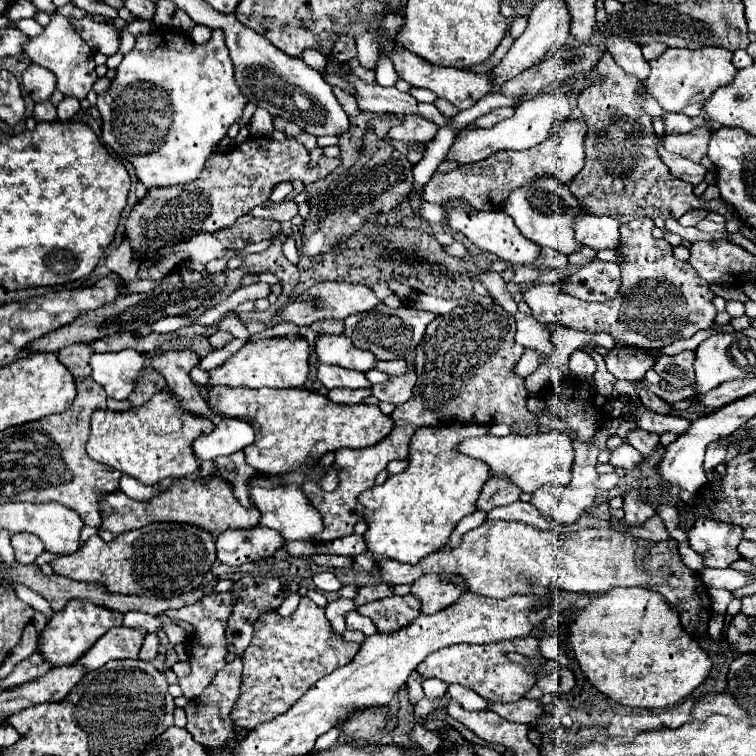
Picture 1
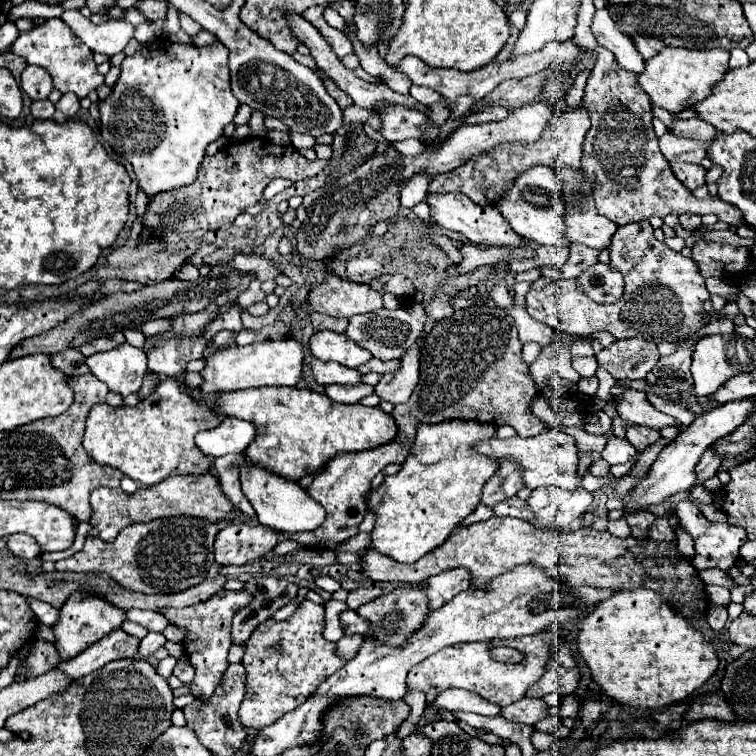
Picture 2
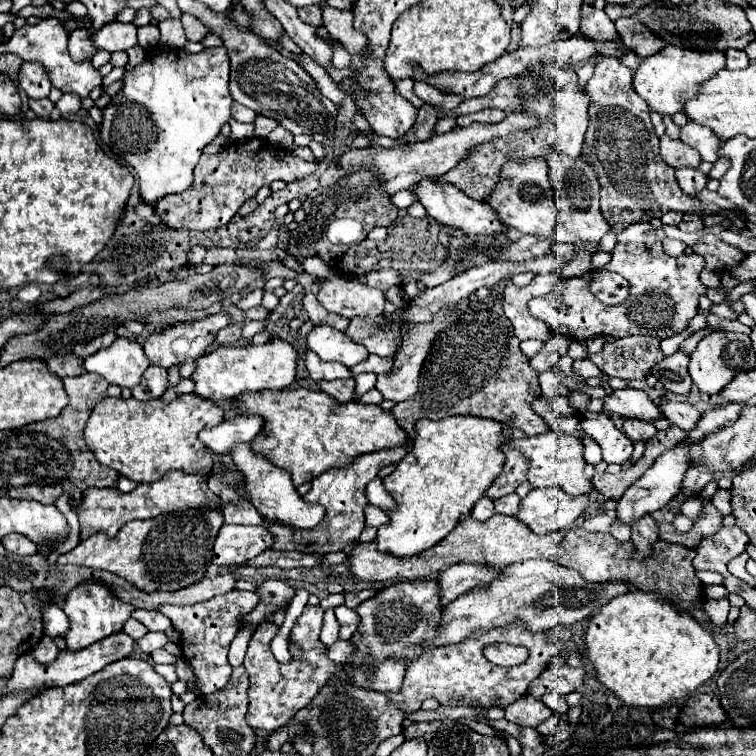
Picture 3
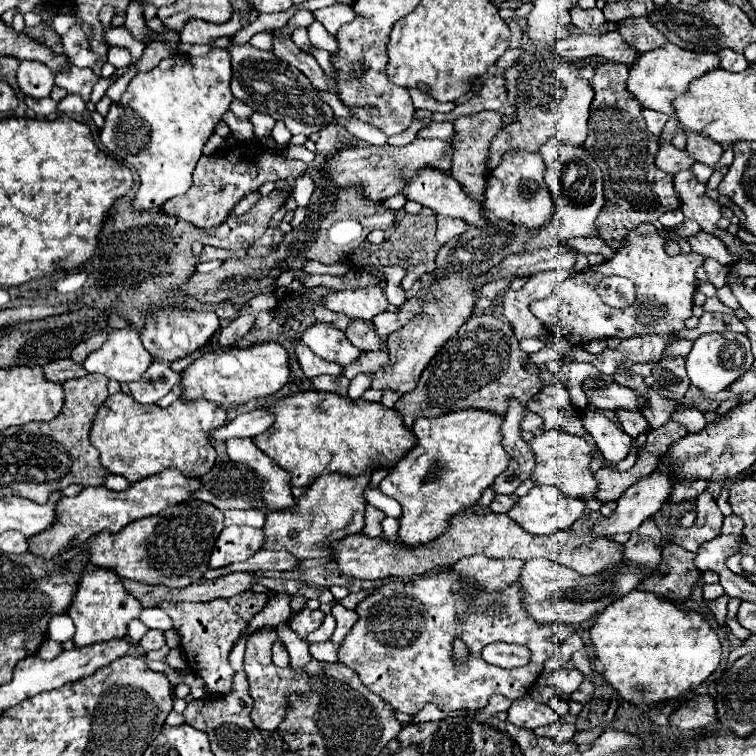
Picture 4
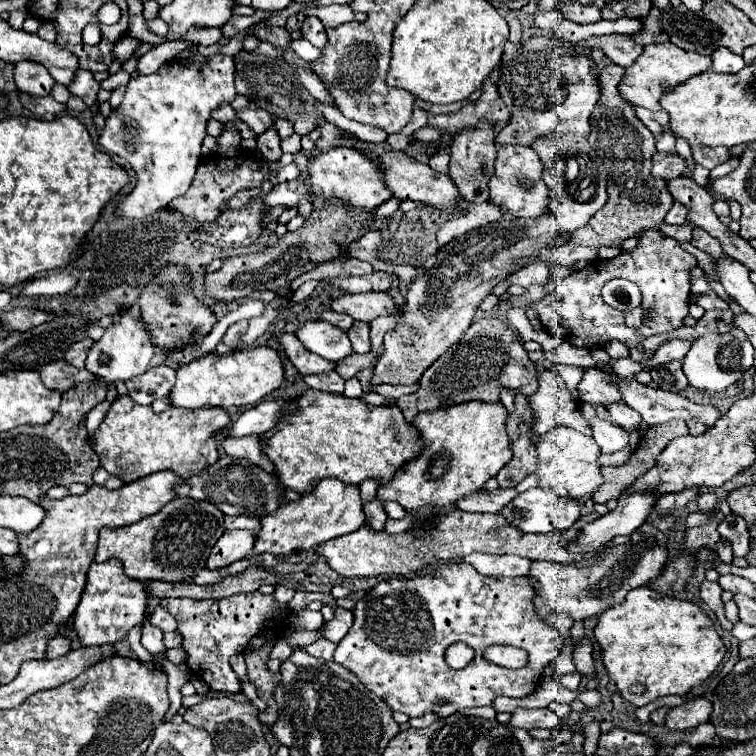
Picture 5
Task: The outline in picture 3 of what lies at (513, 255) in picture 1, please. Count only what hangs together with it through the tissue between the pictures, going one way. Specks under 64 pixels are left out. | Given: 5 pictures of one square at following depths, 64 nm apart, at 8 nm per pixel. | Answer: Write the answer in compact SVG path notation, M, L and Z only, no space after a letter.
M420 180L416 184L416 196L424 204L430 218L434 218L442 226L450 226L454 230L460 230L468 236L500 236L506 234L506 226L500 222L498 214L490 208L488 202L476 202L458 188L452 188L450 184L436 184L434 180Z

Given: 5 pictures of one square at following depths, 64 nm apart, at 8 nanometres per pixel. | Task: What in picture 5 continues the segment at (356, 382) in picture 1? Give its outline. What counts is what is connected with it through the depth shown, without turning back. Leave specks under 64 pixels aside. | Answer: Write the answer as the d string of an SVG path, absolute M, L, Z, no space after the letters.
M284 334L280 338L286 356L290 358L290 362L298 368L300 374L308 376L308 374L322 374L322 372L330 372L336 370L336 364L312 354L310 350L304 348L304 344L294 336L294 334Z

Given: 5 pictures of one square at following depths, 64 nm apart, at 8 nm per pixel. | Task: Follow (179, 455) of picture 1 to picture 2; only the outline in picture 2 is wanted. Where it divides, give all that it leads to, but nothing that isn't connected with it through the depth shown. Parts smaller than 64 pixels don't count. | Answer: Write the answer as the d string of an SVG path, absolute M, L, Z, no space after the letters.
M166 378L156 392L138 406L112 408L100 404L92 408L86 422L84 450L98 464L118 468L124 476L140 484L158 484L168 476L204 474L210 468L210 460L196 448L194 436L216 424L218 420L208 406L186 394L176 380Z

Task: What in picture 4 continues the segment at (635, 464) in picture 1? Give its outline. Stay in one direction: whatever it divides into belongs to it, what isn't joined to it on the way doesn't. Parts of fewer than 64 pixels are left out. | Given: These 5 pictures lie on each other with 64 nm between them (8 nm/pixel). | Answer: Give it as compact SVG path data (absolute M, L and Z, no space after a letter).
M584 412L582 416L584 430L592 434L596 440L596 446L600 448L604 460L608 464L618 464L624 460L632 448L632 438L620 430L610 418L606 418L602 412Z

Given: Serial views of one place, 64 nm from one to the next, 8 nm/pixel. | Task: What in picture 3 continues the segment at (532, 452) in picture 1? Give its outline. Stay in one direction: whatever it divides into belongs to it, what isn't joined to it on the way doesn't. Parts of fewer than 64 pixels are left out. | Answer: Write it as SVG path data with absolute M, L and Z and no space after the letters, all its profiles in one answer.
M548 430L540 436L532 436L532 438L516 438L510 442L510 446L514 450L520 450L524 454L524 458L528 460L530 468L528 468L528 482L534 488L544 488L544 486L558 486L564 488L566 494L588 494L592 490L590 480L584 476L584 458L582 458L582 444L576 436L564 434L564 432L556 432L556 430Z

